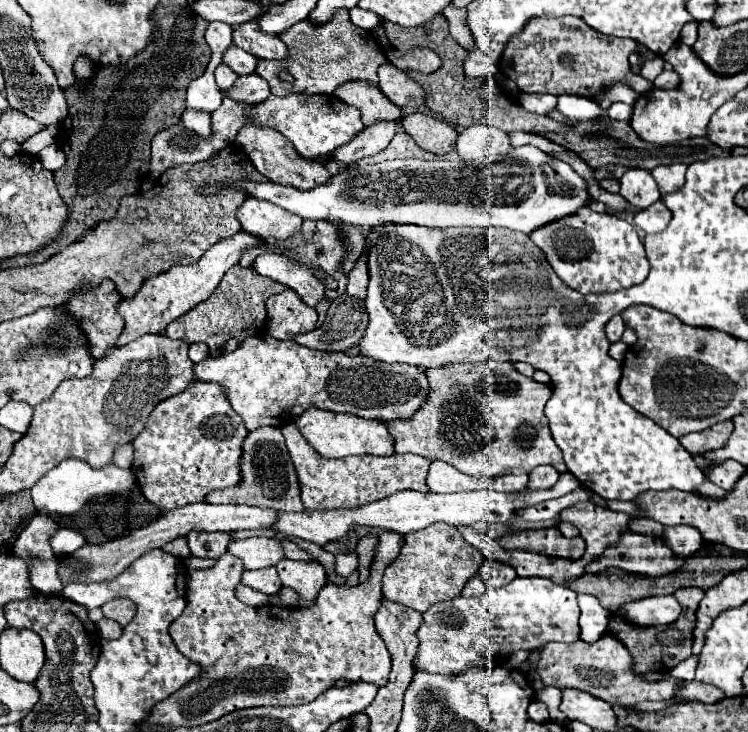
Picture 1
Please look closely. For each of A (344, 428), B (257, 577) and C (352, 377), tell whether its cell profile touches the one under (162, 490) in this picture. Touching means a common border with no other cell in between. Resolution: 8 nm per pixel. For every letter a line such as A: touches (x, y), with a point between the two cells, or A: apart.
A: apart
B: apart
C: touches (227, 400)

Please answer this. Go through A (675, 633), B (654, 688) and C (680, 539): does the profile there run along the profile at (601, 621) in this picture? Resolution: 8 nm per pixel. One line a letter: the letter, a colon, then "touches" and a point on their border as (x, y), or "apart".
A: touches (608, 624)
B: touches (591, 643)
C: apart

